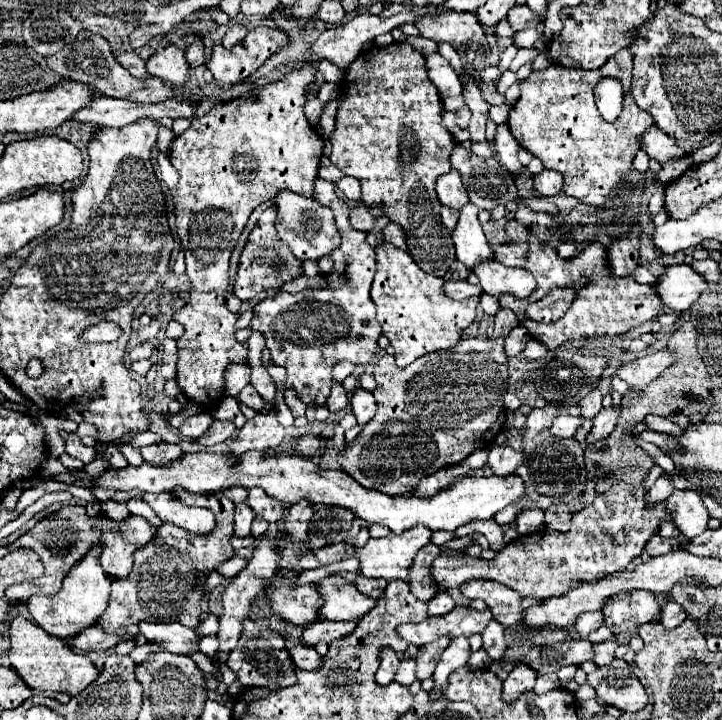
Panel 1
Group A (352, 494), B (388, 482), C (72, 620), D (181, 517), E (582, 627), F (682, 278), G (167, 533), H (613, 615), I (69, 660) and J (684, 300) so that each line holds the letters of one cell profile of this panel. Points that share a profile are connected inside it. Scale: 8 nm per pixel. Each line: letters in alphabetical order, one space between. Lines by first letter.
A
B
C
D
E
F J
G
H
I

